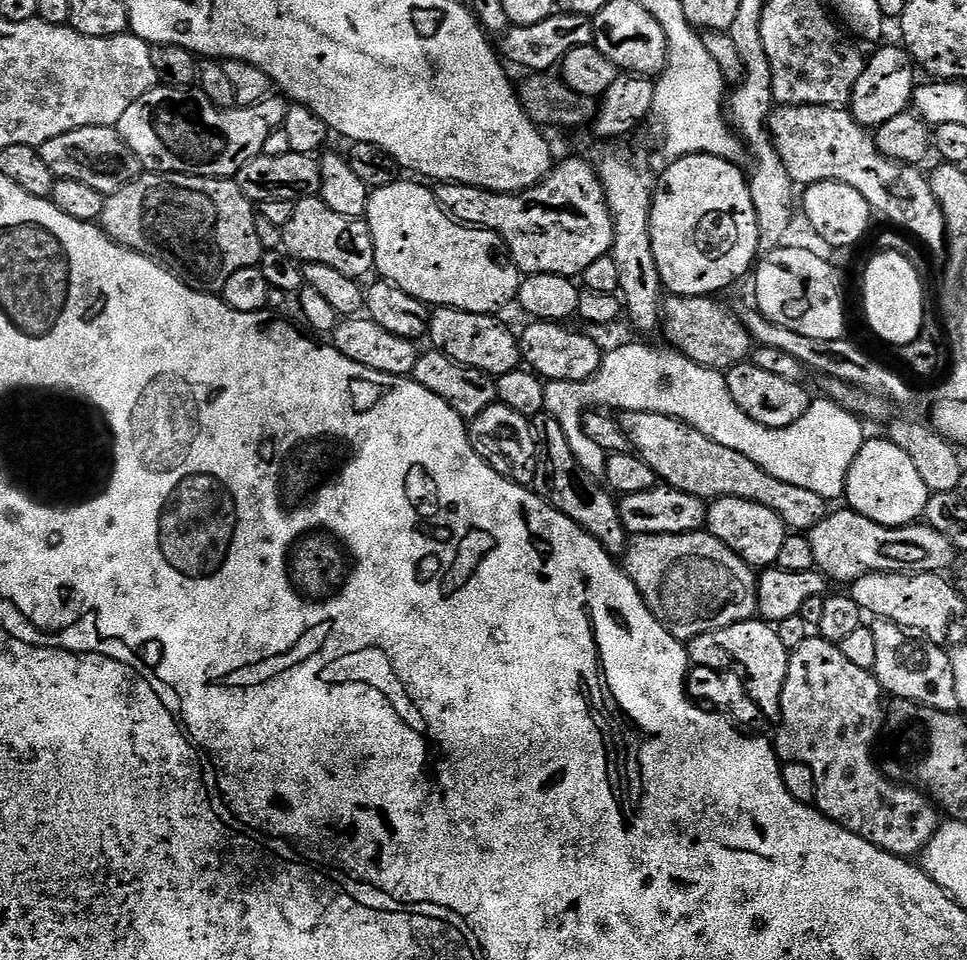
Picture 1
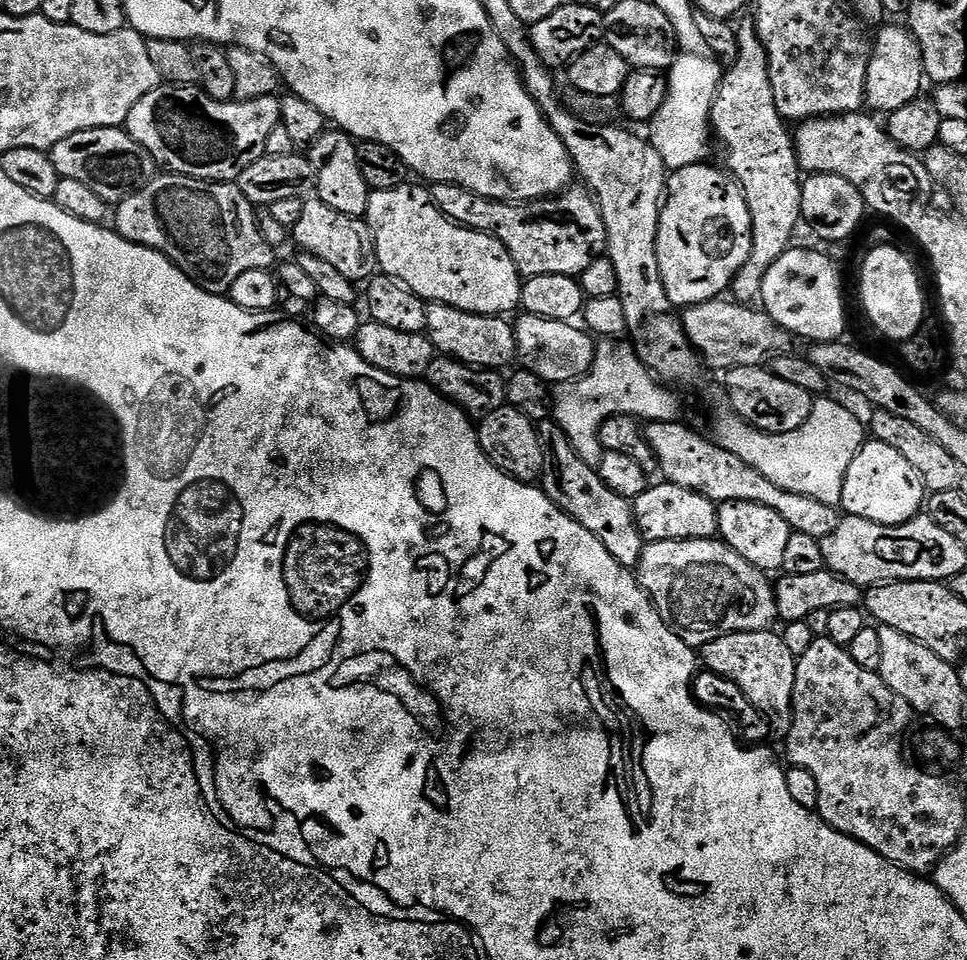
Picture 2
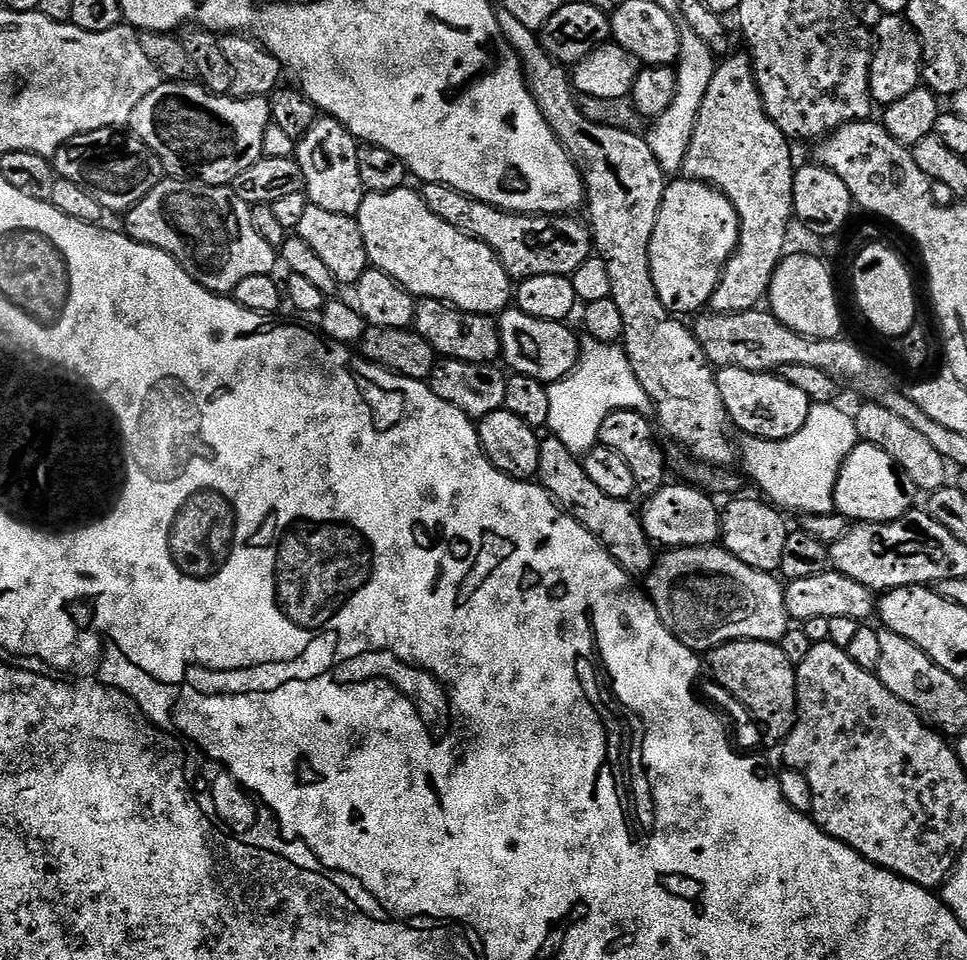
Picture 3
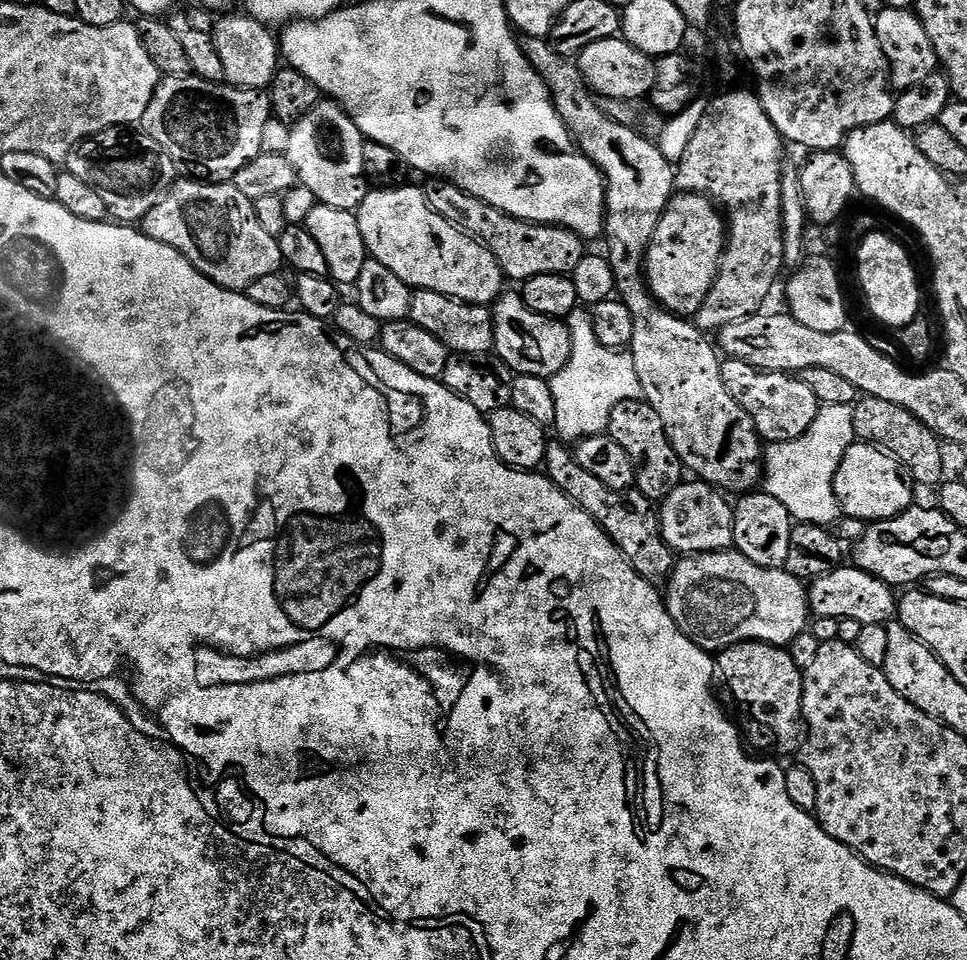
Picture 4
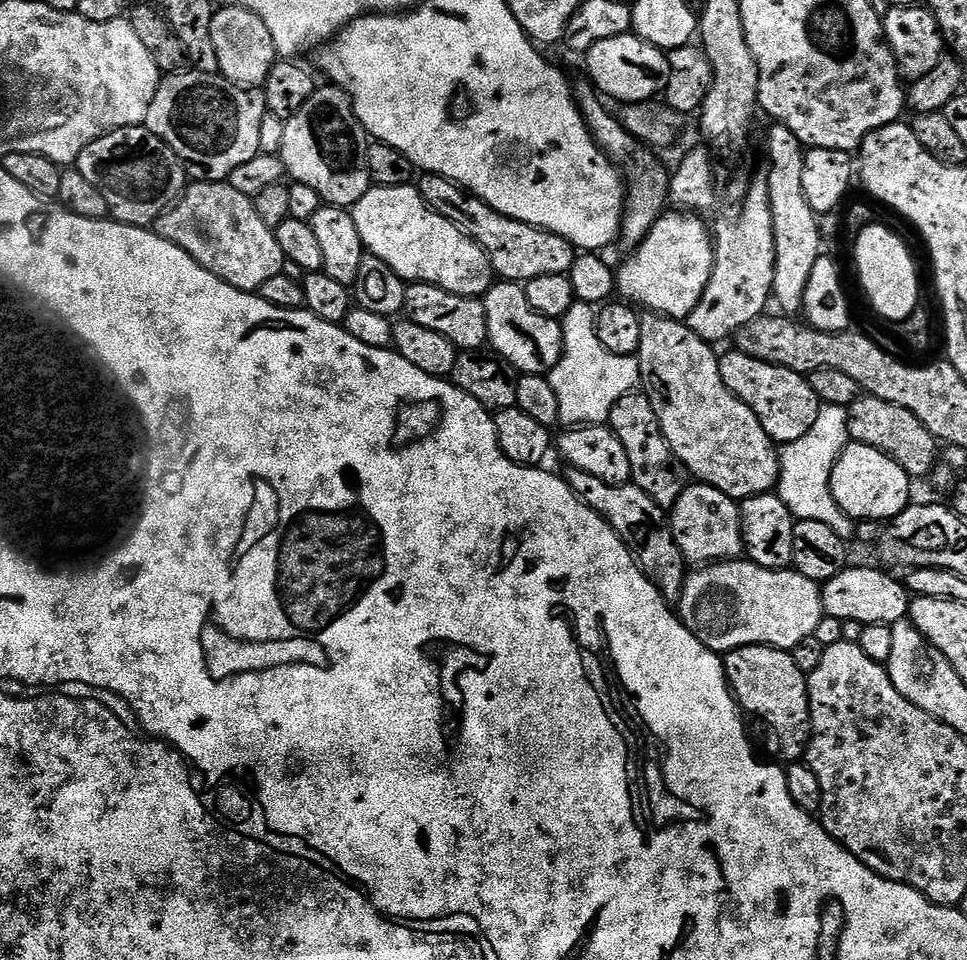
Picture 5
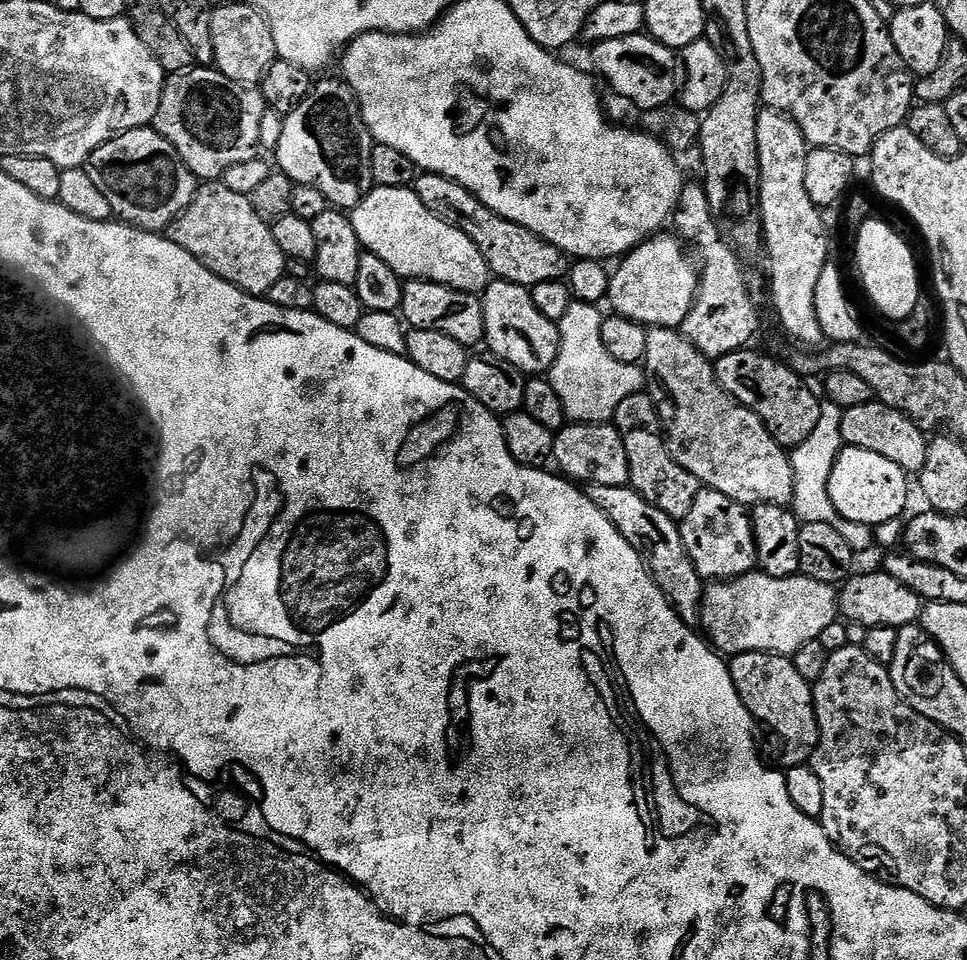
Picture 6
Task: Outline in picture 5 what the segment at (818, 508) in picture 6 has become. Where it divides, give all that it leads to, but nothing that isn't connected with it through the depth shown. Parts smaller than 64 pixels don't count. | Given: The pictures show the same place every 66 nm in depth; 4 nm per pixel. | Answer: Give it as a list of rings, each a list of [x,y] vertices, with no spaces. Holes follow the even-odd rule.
[[[829,404],[821,407],[818,418],[814,418],[814,426],[802,434],[794,442],[783,445],[780,453],[780,482],[778,494],[782,502],[792,511],[796,520],[809,520],[810,522],[826,522],[830,530],[839,536],[848,538],[853,535],[854,528],[850,518],[840,511],[834,502],[830,490],[830,478],[836,465],[840,452],[844,449],[848,435],[848,413],[845,409]]]

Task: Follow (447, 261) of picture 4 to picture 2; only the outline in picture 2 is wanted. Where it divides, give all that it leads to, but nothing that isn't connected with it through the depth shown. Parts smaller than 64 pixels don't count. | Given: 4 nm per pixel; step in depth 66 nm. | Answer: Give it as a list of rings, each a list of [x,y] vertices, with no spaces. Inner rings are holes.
[[[409,182],[390,190],[372,192],[368,197],[366,223],[372,232],[379,271],[405,284],[421,300],[449,304],[463,312],[477,312],[483,316],[504,316],[520,308],[522,277],[506,246],[502,246],[502,242],[489,232],[475,232],[448,220],[433,204],[427,187],[419,188],[415,182]]]

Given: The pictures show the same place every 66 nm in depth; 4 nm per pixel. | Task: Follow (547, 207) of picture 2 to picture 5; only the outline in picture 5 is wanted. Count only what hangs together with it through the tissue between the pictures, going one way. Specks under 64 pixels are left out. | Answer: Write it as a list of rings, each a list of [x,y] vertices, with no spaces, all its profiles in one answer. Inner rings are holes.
[[[424,174],[419,180],[420,196],[427,202],[428,207],[433,208],[439,216],[446,218],[454,226],[458,226],[462,234],[479,244],[480,249],[488,255],[488,261],[492,263],[493,273],[501,281],[527,282],[542,274],[566,274],[571,270],[577,253],[572,245],[562,238],[503,216],[483,200],[477,200],[459,184],[446,178]]]

